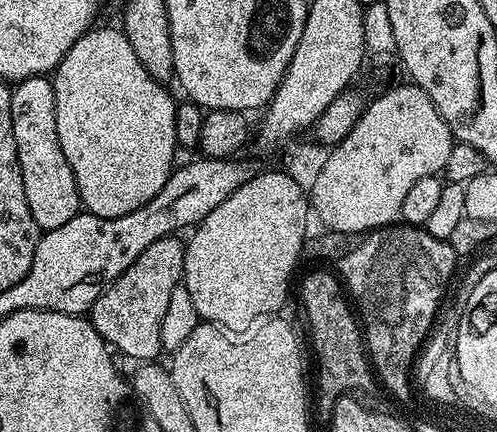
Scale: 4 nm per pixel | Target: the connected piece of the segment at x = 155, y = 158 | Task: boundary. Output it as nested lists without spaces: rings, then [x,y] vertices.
[[[98,25],[81,35],[52,72],[60,149],[64,149],[72,177],[76,177],[81,206],[89,214],[105,219],[124,217],[124,213],[148,205],[148,201],[164,189],[176,166],[174,151],[179,150],[174,112],[176,99],[166,92],[163,84],[153,79],[144,65],[140,65],[140,57],[136,57],[132,45],[128,45],[126,32],[114,27]]]

